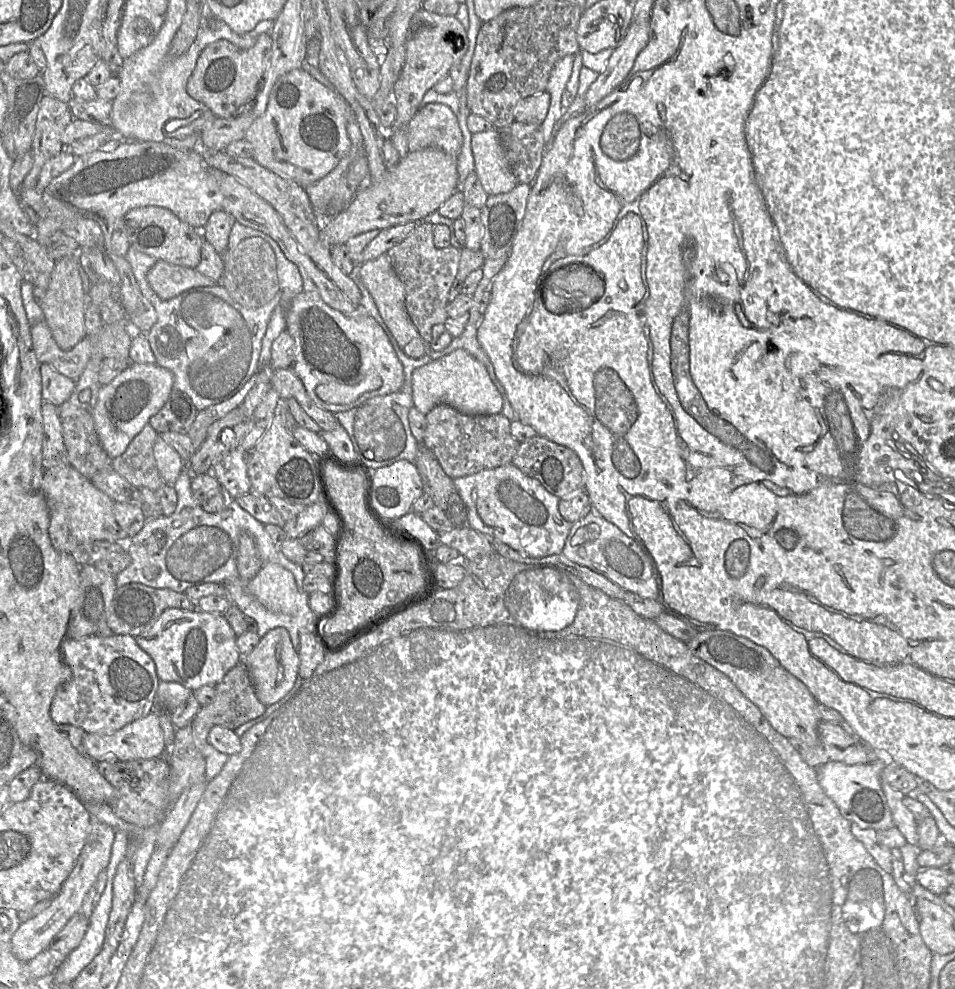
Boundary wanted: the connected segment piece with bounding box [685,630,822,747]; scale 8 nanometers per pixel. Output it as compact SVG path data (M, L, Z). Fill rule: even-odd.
M698 631L686 643L691 653L725 674L756 704L772 727L798 746L814 746L818 741L818 701L804 683L788 672L763 646L729 631Z

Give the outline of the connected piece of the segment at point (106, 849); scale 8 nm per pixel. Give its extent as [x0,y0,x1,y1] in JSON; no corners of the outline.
[11,820,116,963]

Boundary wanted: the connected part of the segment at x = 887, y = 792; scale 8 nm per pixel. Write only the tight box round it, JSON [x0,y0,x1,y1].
[881,781,917,846]

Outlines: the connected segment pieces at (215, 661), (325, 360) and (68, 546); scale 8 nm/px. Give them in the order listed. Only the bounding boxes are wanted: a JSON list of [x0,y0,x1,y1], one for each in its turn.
[[135,609,241,691],[285,291,403,414],[41,465,130,553]]

